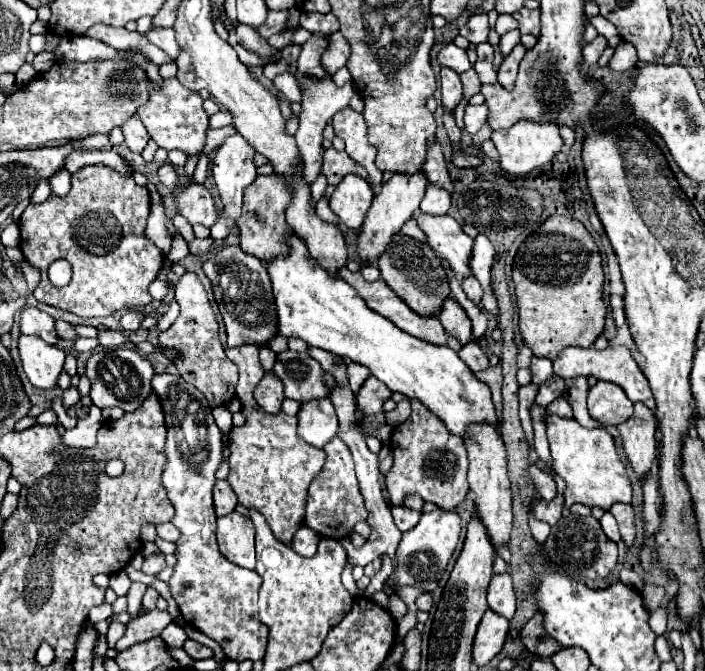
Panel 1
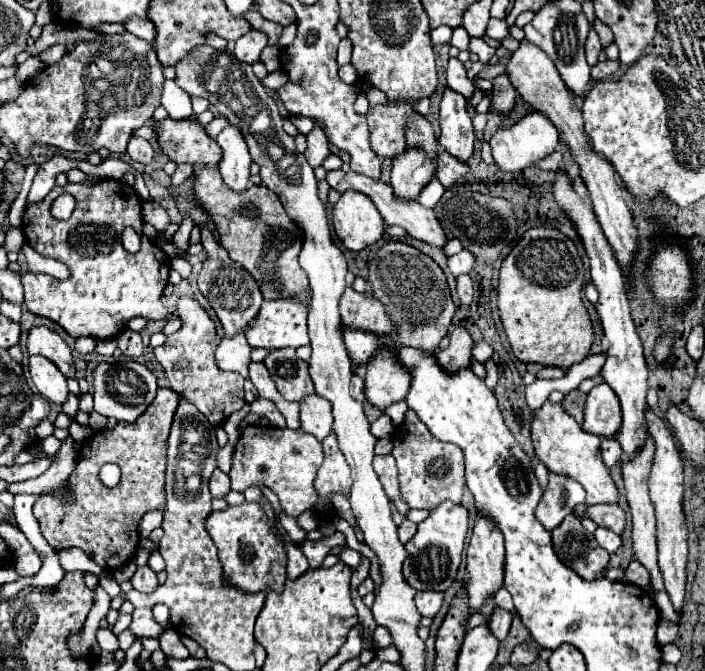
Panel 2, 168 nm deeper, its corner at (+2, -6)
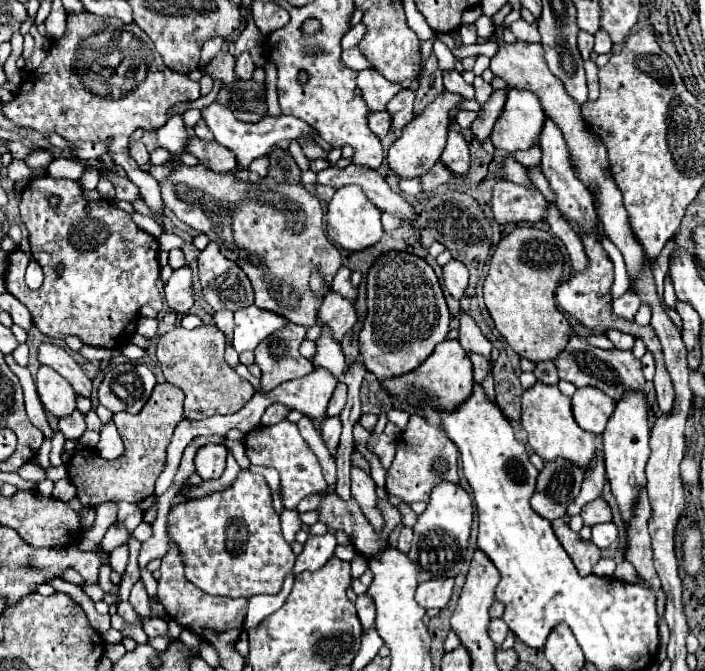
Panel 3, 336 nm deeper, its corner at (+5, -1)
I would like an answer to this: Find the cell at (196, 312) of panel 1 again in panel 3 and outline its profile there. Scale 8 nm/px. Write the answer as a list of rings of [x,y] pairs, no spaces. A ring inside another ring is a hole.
[[[175,326],[167,334],[159,336],[157,358],[165,380],[181,388],[185,394],[185,418],[205,420],[213,414],[235,414],[255,394],[255,388],[225,362],[223,352],[225,338],[215,326],[199,326],[195,330]]]

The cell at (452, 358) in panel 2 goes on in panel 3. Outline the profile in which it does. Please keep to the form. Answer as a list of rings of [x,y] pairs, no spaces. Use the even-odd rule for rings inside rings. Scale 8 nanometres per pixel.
[[[443,340],[441,344],[437,344],[433,354],[417,370],[403,374],[399,378],[381,382],[381,386],[389,390],[393,396],[397,396],[399,400],[409,400],[413,406],[427,406],[427,408],[433,408],[439,404],[459,406],[459,402],[463,402],[467,394],[471,394],[473,366],[467,352],[461,348],[459,340]],[[431,396],[437,396],[437,398],[431,398]]]

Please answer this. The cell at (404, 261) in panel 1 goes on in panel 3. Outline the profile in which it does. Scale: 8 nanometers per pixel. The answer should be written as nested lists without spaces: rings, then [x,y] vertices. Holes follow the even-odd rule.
[[[399,250],[381,254],[367,274],[367,318],[359,332],[363,366],[377,380],[413,372],[447,338],[449,320],[441,284],[423,258]]]

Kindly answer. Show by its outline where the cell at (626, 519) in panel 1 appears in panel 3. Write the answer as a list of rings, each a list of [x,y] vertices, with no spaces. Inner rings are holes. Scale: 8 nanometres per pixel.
[[[595,498],[593,502],[585,504],[583,510],[581,510],[581,516],[583,516],[583,522],[587,526],[595,526],[595,524],[601,524],[601,522],[611,522],[611,518],[613,518],[611,508],[603,498]]]

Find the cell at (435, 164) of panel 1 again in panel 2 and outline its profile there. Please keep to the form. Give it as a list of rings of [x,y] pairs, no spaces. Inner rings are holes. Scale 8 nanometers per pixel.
[[[418,117],[410,121],[410,127],[406,129],[406,143],[410,147],[422,147],[430,155],[436,155],[436,139],[432,125],[426,121],[426,117]]]

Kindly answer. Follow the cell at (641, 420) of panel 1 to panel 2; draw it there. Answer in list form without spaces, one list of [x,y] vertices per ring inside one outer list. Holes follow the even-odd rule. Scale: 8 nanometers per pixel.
[[[648,439],[644,449],[638,453],[638,457],[632,463],[622,465],[622,475],[624,475],[624,487],[626,487],[626,501],[632,513],[632,541],[634,541],[634,559],[640,561],[648,573],[650,573],[650,583],[656,591],[664,589],[662,575],[656,565],[656,523],[654,523],[654,505],[648,495],[648,475],[652,467],[652,455],[654,455],[654,441]]]

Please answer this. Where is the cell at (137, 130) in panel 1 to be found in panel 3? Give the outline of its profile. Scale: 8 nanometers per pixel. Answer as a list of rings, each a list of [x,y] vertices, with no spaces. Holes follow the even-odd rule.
[[[133,140],[129,144],[129,152],[131,152],[131,158],[139,164],[139,166],[147,166],[149,164],[149,152],[145,148],[145,144],[141,140]]]

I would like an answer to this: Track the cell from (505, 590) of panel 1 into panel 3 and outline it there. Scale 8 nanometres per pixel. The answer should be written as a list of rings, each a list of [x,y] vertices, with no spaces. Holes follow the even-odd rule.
[[[493,618],[489,624],[489,636],[495,642],[495,646],[501,646],[501,642],[507,638],[507,634],[509,634],[509,628],[503,622],[503,618]]]

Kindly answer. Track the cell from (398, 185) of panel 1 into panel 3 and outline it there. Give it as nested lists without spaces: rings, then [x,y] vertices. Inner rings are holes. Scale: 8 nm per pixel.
[[[443,92],[431,106],[427,106],[427,110],[423,114],[419,114],[417,118],[413,118],[405,128],[401,138],[389,148],[387,152],[387,162],[389,168],[399,176],[399,178],[419,178],[423,174],[427,174],[435,162],[439,160],[445,140],[447,140],[447,130],[453,118],[453,110],[457,110],[457,104],[461,102],[459,94],[451,94],[451,92]]]

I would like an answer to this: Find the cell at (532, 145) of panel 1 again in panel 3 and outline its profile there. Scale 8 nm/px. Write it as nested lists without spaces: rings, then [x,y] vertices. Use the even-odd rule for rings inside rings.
[[[509,90],[505,108],[491,132],[491,142],[505,154],[529,150],[539,140],[543,126],[545,112],[539,98],[531,92]]]

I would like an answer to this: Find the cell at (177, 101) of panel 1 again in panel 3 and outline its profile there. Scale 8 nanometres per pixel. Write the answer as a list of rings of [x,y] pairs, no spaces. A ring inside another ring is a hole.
[[[197,136],[189,138],[185,144],[185,152],[193,154],[203,166],[215,172],[231,172],[235,168],[235,156],[231,150],[219,146],[215,140],[201,140]]]

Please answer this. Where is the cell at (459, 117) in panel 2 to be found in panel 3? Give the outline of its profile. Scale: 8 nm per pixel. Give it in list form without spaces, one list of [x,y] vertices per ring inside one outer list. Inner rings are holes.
[[[451,130],[449,132],[445,150],[441,154],[441,160],[443,160],[445,166],[451,168],[451,172],[455,176],[465,176],[467,174],[469,164],[471,164],[471,158],[469,158],[467,142],[465,142],[465,138],[463,138],[461,132],[457,132],[457,130]]]

